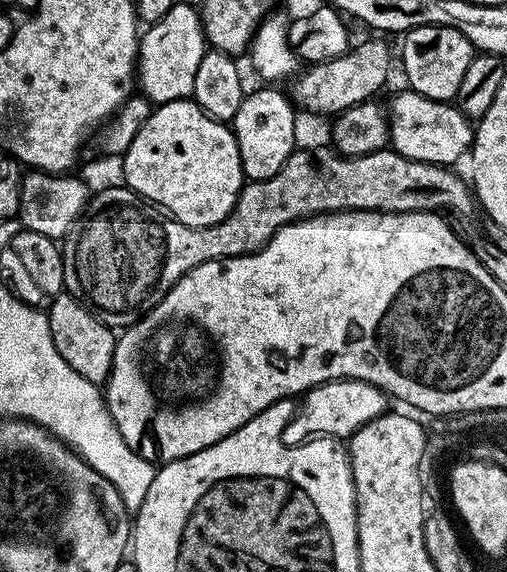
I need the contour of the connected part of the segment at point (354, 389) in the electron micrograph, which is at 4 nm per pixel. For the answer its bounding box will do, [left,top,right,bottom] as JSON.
[281,380,385,448]

